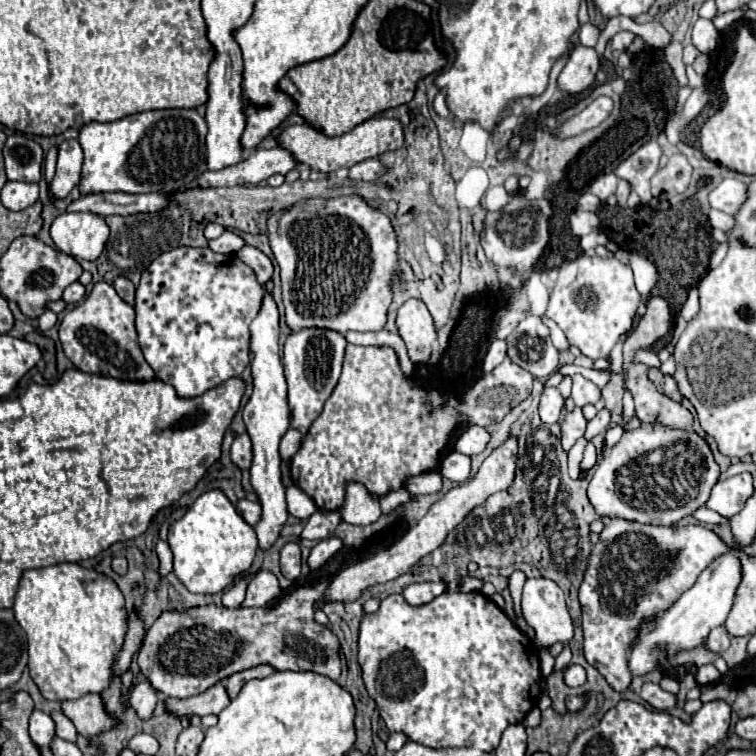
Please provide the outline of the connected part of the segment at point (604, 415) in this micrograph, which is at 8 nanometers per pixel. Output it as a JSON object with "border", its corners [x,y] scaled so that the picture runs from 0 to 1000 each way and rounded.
{"border":[[[795,542],[790,545],[790,550],[784,556],[776,558],[776,569],[774,569],[774,579],[776,582],[784,582],[790,574],[800,571],[806,563],[806,545],[803,542]]]}

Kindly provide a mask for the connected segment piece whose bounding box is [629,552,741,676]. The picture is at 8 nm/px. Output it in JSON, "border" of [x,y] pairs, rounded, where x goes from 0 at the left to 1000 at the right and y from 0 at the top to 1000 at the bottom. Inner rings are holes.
{"border":[[[959,730],[951,738],[946,738],[922,765],[922,770],[901,786],[901,791],[880,810],[880,815],[872,817],[869,831],[851,841],[848,849],[835,860],[832,868],[832,886],[837,894],[851,894],[869,884],[872,876],[872,854],[880,854],[888,865],[896,865],[901,860],[914,860],[930,852],[935,839],[959,823],[964,815],[964,807],[970,804],[970,791],[975,786],[975,775],[980,772],[980,741],[972,735],[972,730]]]}

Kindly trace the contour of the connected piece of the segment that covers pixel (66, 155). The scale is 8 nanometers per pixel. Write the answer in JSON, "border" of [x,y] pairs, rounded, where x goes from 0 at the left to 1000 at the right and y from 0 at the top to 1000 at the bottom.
{"border":[[[78,185],[75,196],[78,196],[75,228],[65,246],[65,254],[67,254],[67,259],[86,262],[97,251],[97,246],[104,243],[110,198],[102,185]]]}

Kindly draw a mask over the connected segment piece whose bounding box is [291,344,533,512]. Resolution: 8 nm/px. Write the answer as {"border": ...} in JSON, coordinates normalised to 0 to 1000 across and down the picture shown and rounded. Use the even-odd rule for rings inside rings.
{"border":[[[459,455],[448,508],[430,532],[425,550],[409,566],[396,598],[385,608],[388,638],[414,659],[422,675],[435,677],[454,669],[462,638],[475,638],[488,648],[491,656],[504,659],[517,648],[533,646],[541,632],[575,622],[581,616],[583,598],[591,593],[591,585],[607,561],[649,563],[655,558],[663,558],[676,540],[687,537],[702,521],[702,508],[705,497],[673,474],[668,474],[657,487],[639,495],[631,505],[612,513],[604,524],[583,513],[567,513],[554,500],[538,500],[530,492],[522,463],[515,458]]]}

